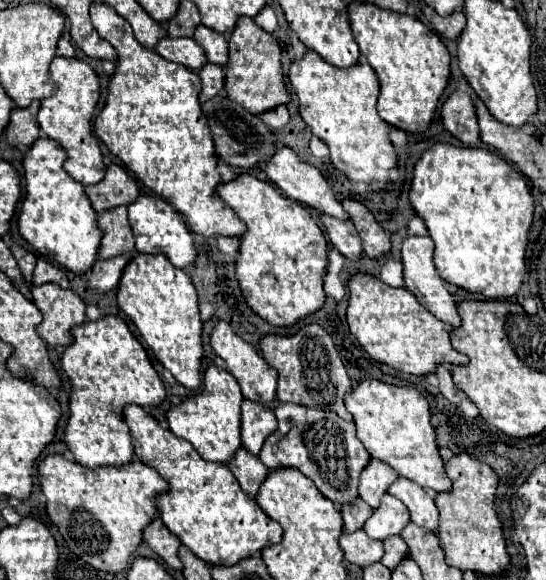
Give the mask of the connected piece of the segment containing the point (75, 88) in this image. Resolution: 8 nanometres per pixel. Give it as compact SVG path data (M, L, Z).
M56 56L50 62L50 78L56 86L54 94L40 100L38 110L38 124L42 132L60 142L60 146L66 150L68 158L64 162L64 170L82 184L96 184L104 176L104 162L98 138L92 132L92 120L94 120L94 108L100 98L100 82L96 72L78 58L64 58Z

